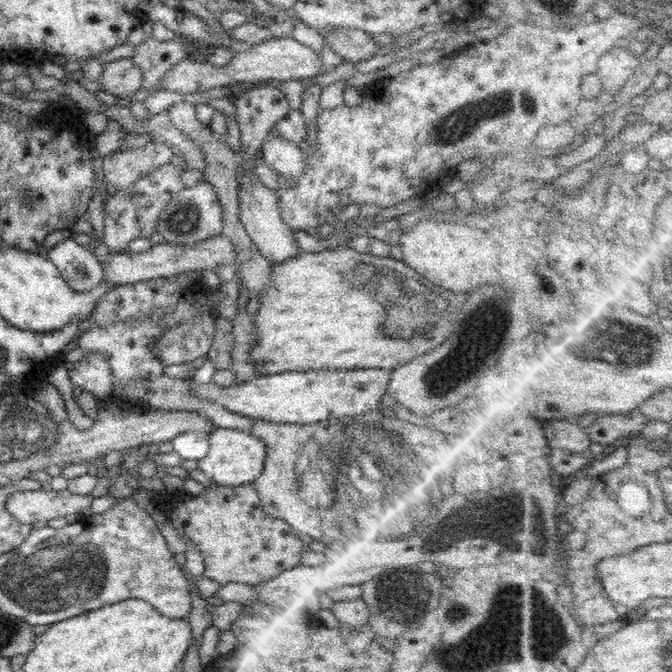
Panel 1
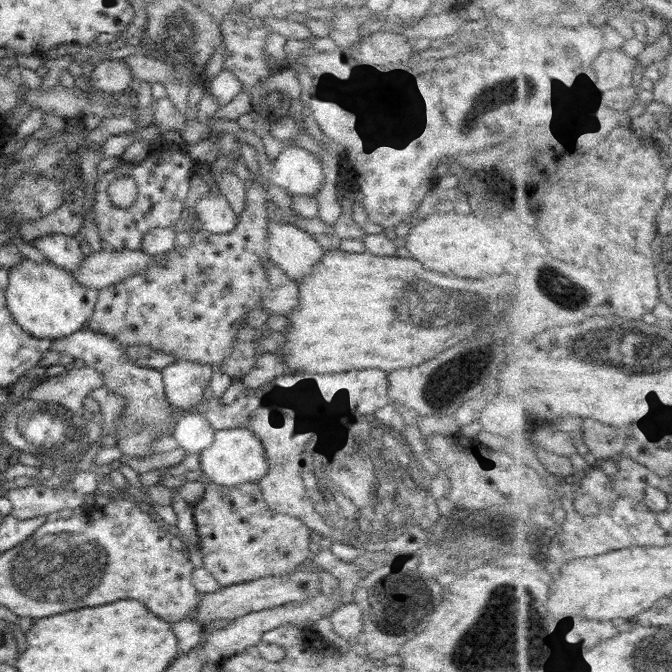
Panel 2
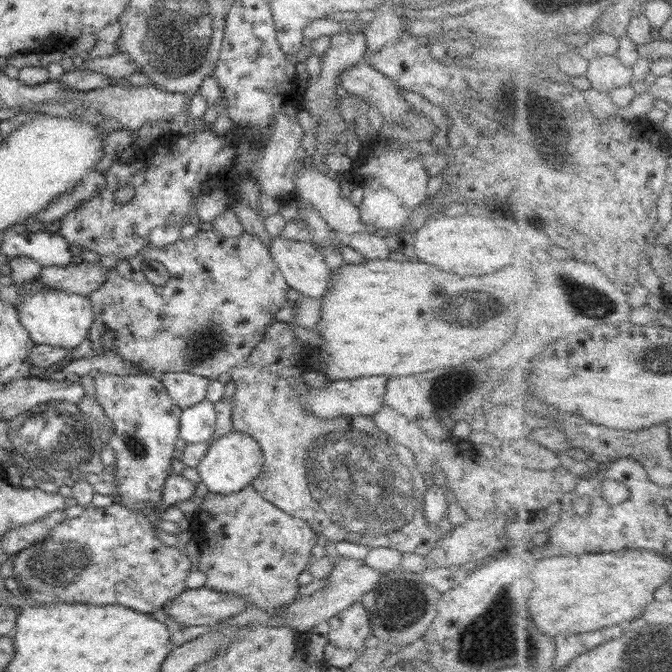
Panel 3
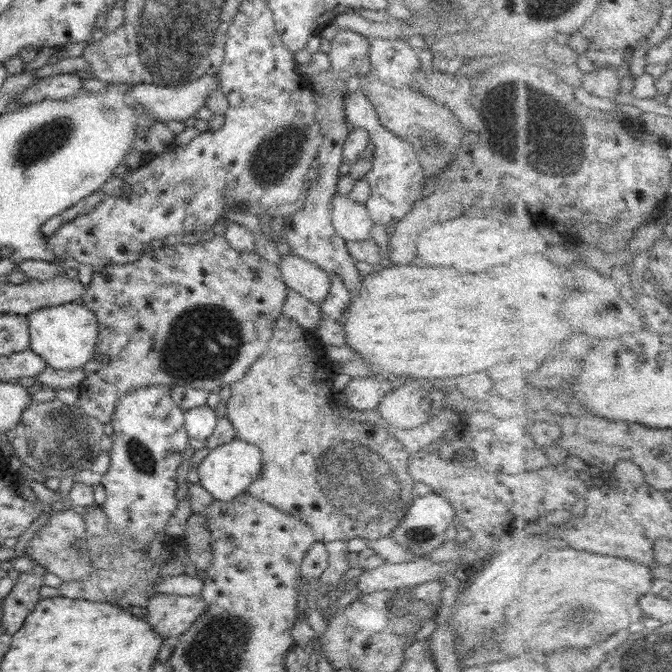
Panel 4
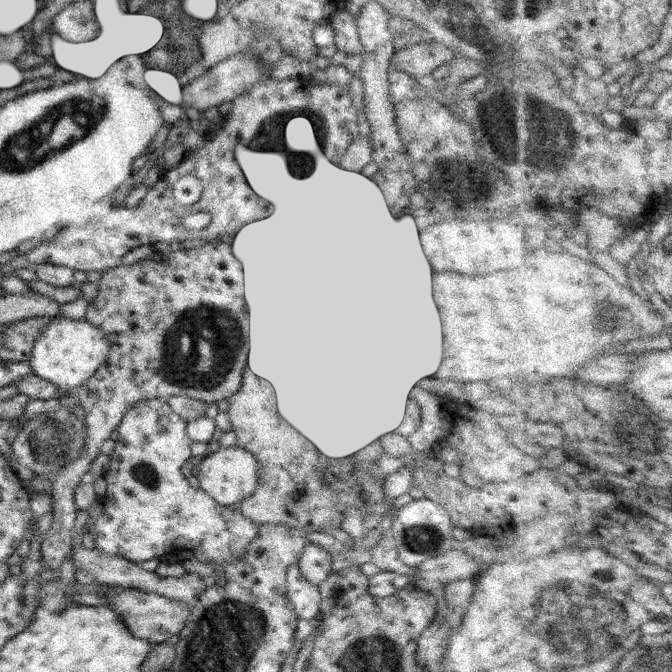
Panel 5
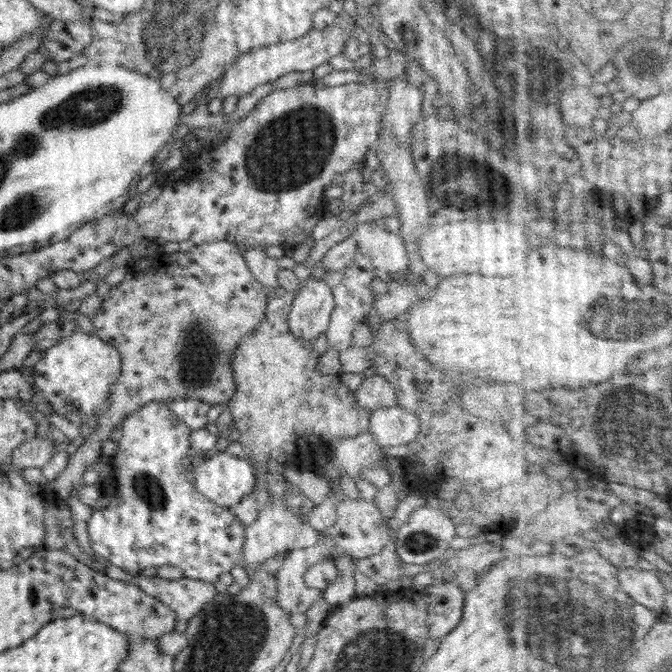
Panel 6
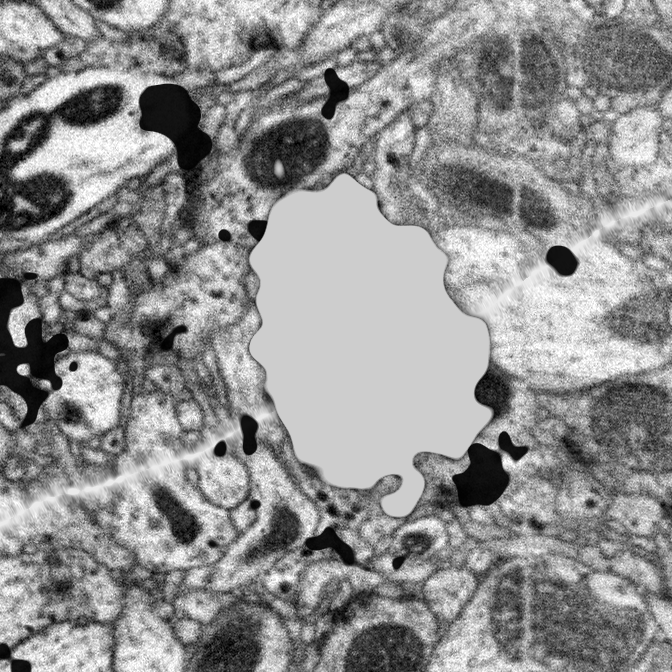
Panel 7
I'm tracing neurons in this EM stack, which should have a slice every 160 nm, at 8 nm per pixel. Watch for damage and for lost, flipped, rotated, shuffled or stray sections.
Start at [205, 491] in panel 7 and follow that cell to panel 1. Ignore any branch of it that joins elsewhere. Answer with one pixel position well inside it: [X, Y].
[235, 458]

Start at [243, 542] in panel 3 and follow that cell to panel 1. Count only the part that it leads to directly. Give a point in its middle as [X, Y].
[241, 544]

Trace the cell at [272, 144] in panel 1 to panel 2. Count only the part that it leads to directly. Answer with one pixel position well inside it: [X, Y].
[297, 170]

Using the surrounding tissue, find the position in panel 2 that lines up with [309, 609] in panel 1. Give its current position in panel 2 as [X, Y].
[307, 616]

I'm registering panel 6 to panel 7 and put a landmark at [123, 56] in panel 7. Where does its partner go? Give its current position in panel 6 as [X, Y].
[128, 53]

